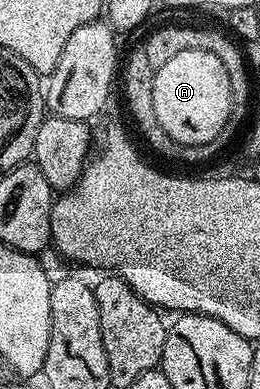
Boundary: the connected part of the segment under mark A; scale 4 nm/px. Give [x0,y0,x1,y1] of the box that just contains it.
[152,50,232,144]

